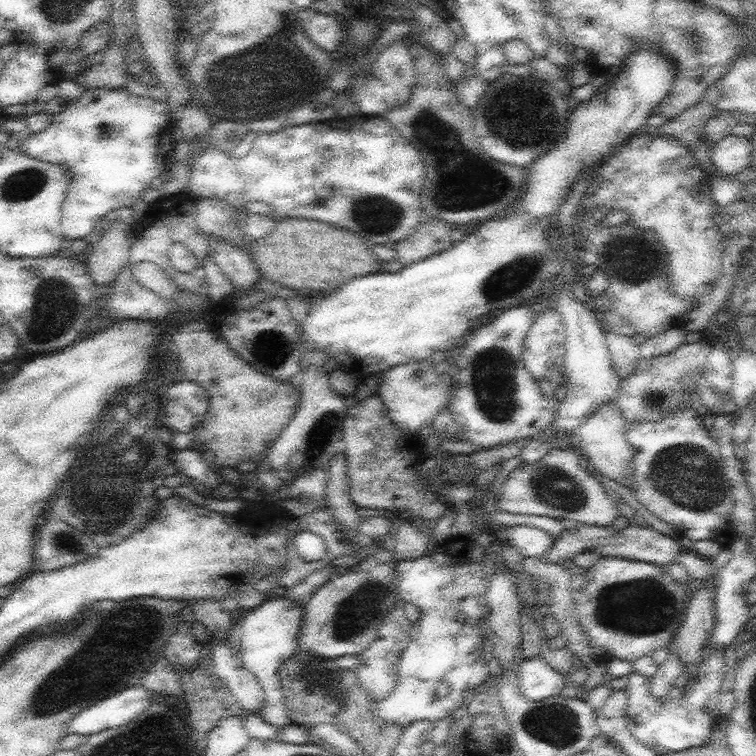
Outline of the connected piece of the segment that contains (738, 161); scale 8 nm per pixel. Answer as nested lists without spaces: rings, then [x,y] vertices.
[[[728,135],[712,148],[712,156],[719,176],[734,176],[750,166],[753,159],[753,141],[749,137]]]

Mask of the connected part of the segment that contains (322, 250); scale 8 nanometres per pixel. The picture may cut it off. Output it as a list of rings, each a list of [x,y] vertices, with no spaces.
[[[278,220],[272,232],[262,240],[250,243],[247,250],[262,278],[270,278],[294,290],[310,288],[326,294],[336,292],[342,284],[358,276],[380,272],[382,264],[385,264],[369,246],[366,248],[366,240],[362,236],[354,236],[348,230],[334,228],[318,220]]]

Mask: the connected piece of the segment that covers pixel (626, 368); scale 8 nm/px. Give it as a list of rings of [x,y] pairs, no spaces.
[[[606,330],[607,345],[616,372],[624,379],[636,372],[641,361],[641,346],[634,337],[624,336]]]

